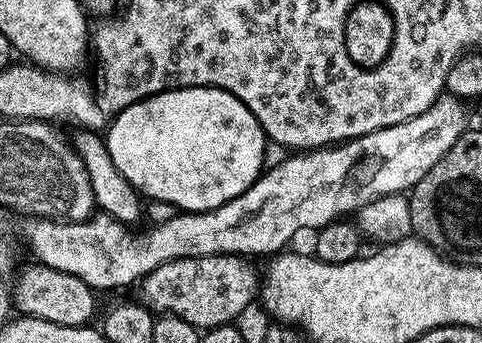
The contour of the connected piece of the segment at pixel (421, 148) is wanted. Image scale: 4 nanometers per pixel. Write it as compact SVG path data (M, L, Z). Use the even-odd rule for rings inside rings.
M442 95L436 103L427 107L423 115L408 117L403 123L395 123L395 127L383 127L371 131L362 137L352 137L349 141L340 142L332 147L297 151L286 161L264 170L243 195L235 195L223 207L215 207L202 213L174 212L174 217L166 219L162 225L149 229L146 233L133 233L130 226L119 223L114 217L100 211L85 221L53 221L50 217L29 217L21 233L27 244L33 248L38 262L47 267L55 267L55 271L63 271L67 275L75 275L83 279L94 291L100 289L121 289L124 285L140 282L155 267L163 263L171 263L175 259L195 259L196 257L262 257L268 259L290 248L289 240L304 229L316 231L333 221L340 221L356 214L364 205L379 199L383 195L405 193L451 151L455 139L466 132L466 102L460 97Z

